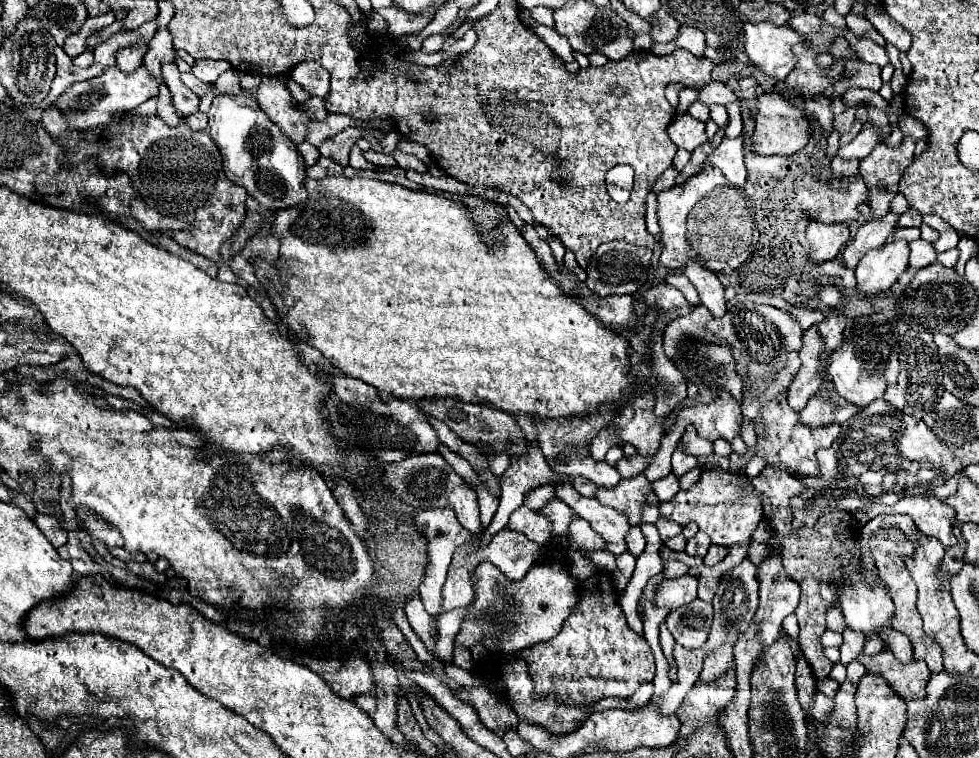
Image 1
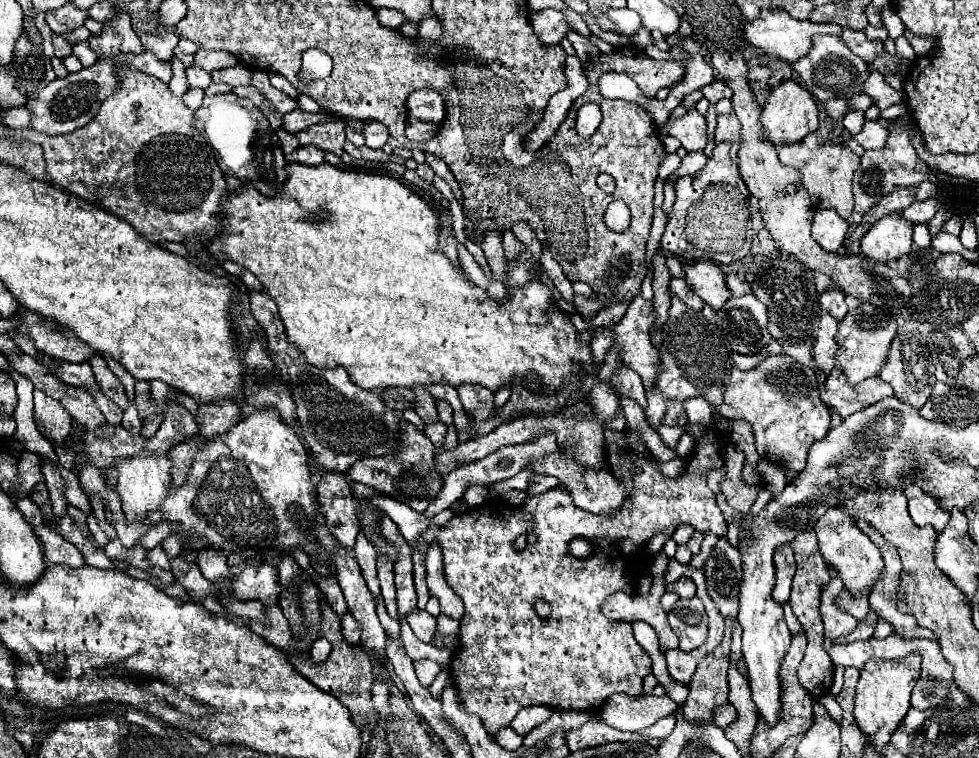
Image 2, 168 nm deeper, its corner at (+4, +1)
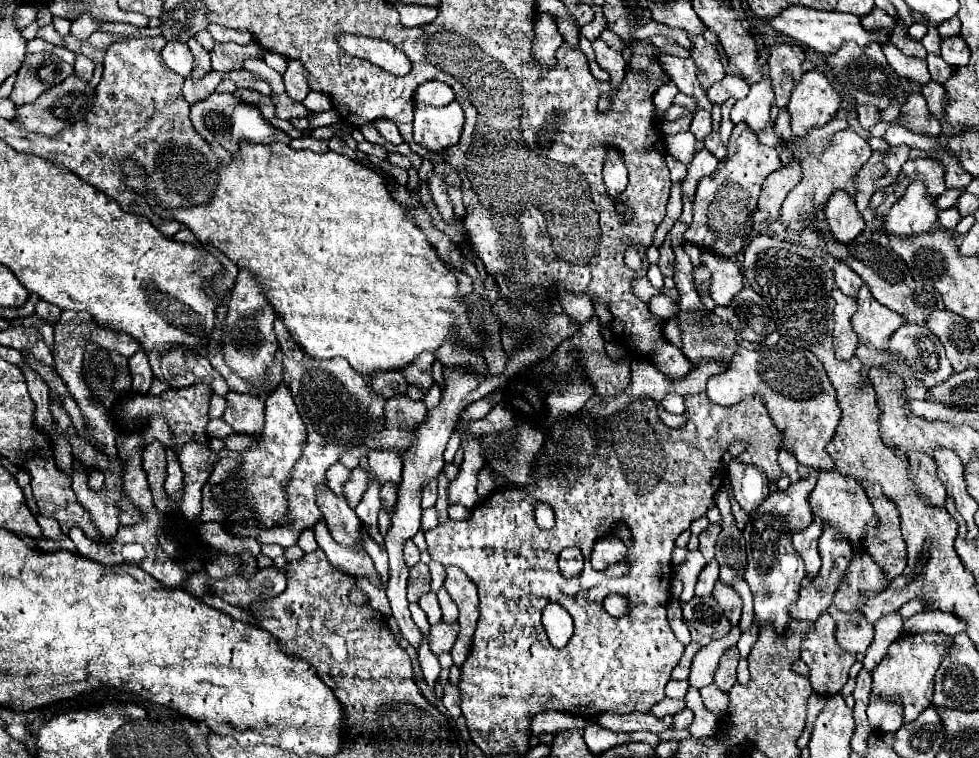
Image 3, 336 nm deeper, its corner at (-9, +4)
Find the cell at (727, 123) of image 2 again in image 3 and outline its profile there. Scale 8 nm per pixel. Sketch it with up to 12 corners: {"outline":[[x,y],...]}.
{"outline":[[764,74],[762,84],[732,108],[734,124],[760,132],[770,124],[774,94]]}

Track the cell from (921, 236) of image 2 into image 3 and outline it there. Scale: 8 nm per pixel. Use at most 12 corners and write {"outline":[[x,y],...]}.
{"outline":[[956,208],[938,212],[942,230],[954,230],[960,222]]}

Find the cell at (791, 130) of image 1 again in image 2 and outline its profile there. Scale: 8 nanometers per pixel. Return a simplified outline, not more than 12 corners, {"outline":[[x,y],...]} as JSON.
{"outline":[[795,81],[773,87],[761,125],[773,145],[819,125],[815,99]]}

